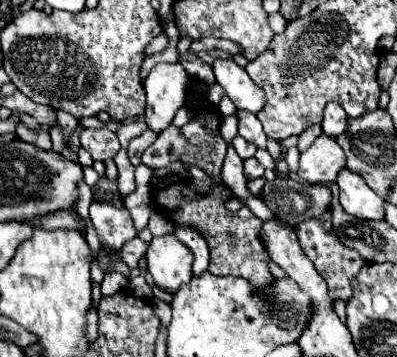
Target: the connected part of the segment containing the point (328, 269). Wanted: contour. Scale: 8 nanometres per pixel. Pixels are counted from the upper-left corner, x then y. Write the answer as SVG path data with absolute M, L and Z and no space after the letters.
M330 210L324 212L320 218L310 218L306 222L298 222L298 240L304 240L304 254L314 262L316 272L326 280L328 284L328 294L332 298L332 302L336 298L340 300L348 300L352 296L352 280L358 276L360 268L364 266L364 258L352 250L346 248L334 234L332 226L332 214Z

